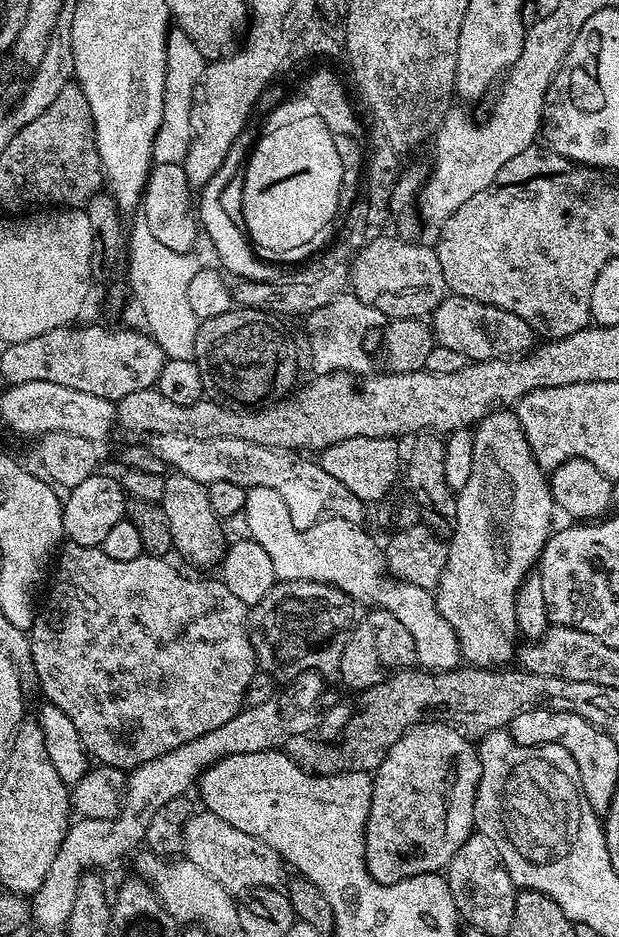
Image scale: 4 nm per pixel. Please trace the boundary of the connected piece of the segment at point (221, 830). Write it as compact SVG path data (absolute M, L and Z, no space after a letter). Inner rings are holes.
M200 810L197 816L185 819L183 826L183 855L190 862L194 862L198 870L210 874L210 878L214 878L214 882L221 884L227 892L247 894L253 892L255 888L279 889L285 883L286 865L278 853L270 846L266 846L266 842L250 834L242 834L242 830L234 830L234 826L230 826L230 822L222 822L218 814Z

